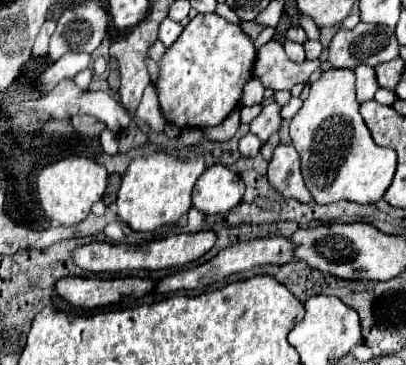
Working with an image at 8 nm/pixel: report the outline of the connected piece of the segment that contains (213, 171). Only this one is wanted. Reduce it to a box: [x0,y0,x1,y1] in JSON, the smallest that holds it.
[192,163,244,217]

